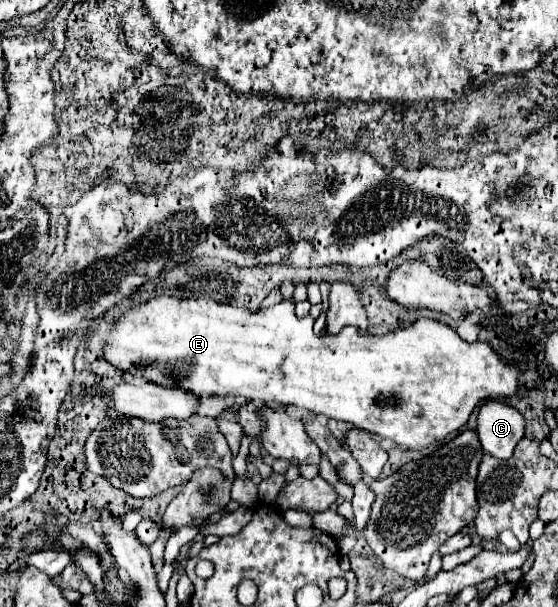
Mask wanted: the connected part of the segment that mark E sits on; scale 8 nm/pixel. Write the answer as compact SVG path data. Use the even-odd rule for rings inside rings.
M155 295L149 301L127 309L113 323L103 345L103 357L123 373L137 375L139 371L141 377L157 385L177 385L195 397L233 395L259 399L263 403L297 405L345 421L353 427L361 427L383 439L391 439L403 449L423 449L459 431L481 401L513 395L519 379L519 369L501 361L491 345L471 345L445 323L419 319L413 325L383 337L359 335L351 325L345 325L337 335L317 335L313 331L313 317L299 319L295 315L293 299L281 301L273 307L261 307L259 311L249 311L217 303L211 297L181 299L173 295Z

